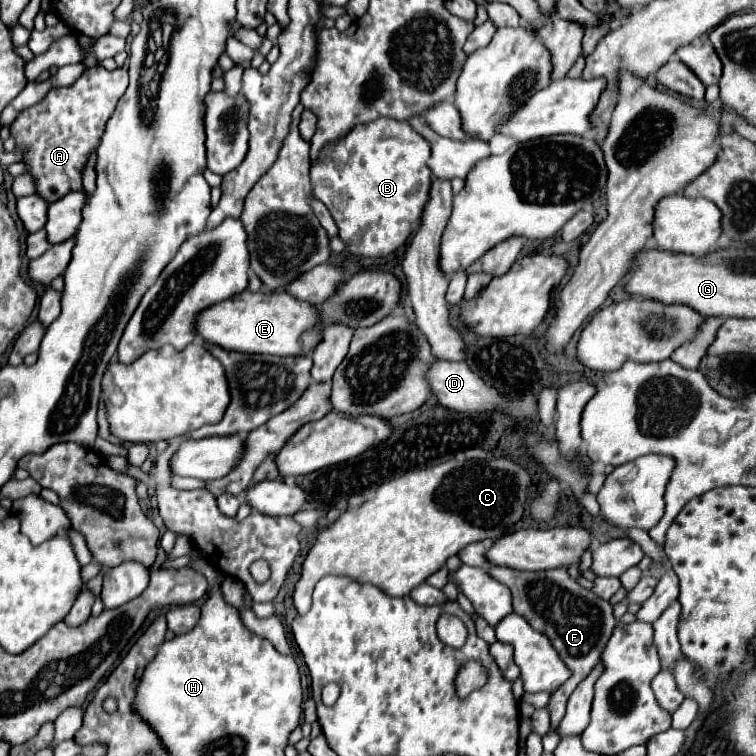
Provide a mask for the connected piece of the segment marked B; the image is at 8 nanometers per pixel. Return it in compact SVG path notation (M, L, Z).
M379 118L369 124L355 126L345 138L329 144L321 158L311 166L311 182L317 200L321 200L333 214L339 226L339 238L347 244L347 250L357 256L387 256L403 246L419 222L423 208L429 200L433 174L427 166L431 148L417 134L409 122L397 122L391 118Z

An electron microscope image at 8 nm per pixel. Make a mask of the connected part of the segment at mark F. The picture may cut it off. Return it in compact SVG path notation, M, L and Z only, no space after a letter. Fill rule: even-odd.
M489 564L487 572L497 578L499 582L507 584L513 594L513 608L517 614L527 618L527 622L549 636L553 648L559 652L563 662L571 668L571 678L551 696L549 710L553 724L561 722L565 716L565 706L571 696L571 692L577 688L581 680L589 676L589 672L599 664L601 654L605 650L605 644L615 628L613 608L607 600L597 598L591 590L581 588L569 574L567 568L555 568L555 570L543 570L543 572L523 572L507 566L495 566Z

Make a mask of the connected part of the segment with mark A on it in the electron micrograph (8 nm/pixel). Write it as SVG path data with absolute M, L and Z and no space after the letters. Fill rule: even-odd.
M97 64L85 68L73 86L51 88L41 102L19 112L9 130L15 146L25 152L21 162L35 180L35 194L51 204L73 190L83 190L83 168L91 152L97 150L105 122L125 94L127 82L127 68L105 70Z

